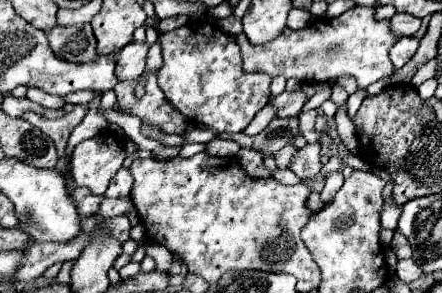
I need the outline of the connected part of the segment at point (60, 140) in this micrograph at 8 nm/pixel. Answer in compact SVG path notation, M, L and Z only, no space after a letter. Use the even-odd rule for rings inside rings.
M76 104L70 114L64 114L62 118L56 118L56 120L48 120L48 118L38 116L38 114L34 114L34 112L28 112L28 114L22 116L24 120L28 120L30 124L34 124L36 128L40 128L44 134L48 134L48 136L54 140L54 144L56 144L56 148L58 148L58 158L60 158L58 164L62 166L60 172L62 172L62 174L66 176L66 180L68 180L68 182L66 182L66 184L68 184L68 194L74 192L74 182L70 180L68 170L64 170L64 168L68 168L68 158L66 158L68 136L70 136L72 130L82 122L84 116L86 116L86 106L82 106L82 104Z

